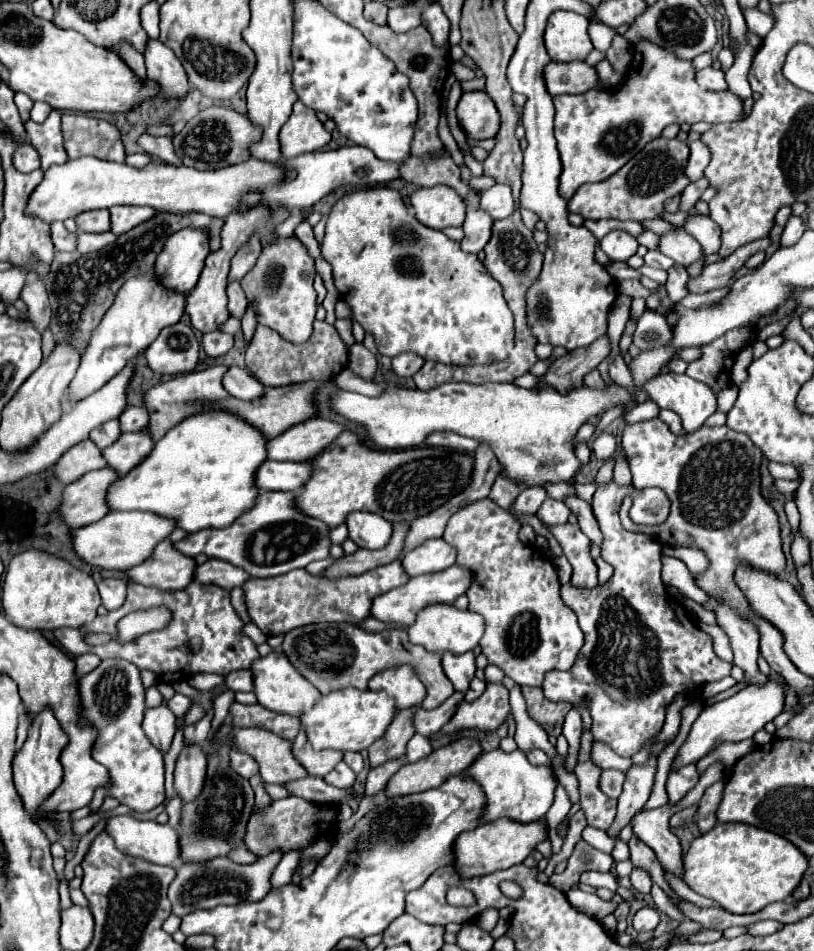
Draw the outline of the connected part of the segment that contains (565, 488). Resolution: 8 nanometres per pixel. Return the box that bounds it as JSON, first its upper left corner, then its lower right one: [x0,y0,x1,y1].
[546,482,576,500]

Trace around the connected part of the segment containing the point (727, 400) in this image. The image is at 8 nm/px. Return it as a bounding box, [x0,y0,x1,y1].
[718,384,738,412]

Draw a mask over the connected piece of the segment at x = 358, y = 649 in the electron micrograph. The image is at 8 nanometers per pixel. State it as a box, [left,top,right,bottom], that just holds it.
[282,622,454,710]

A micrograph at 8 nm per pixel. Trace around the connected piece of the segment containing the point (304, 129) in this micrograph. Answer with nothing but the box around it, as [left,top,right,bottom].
[280,102,330,158]

